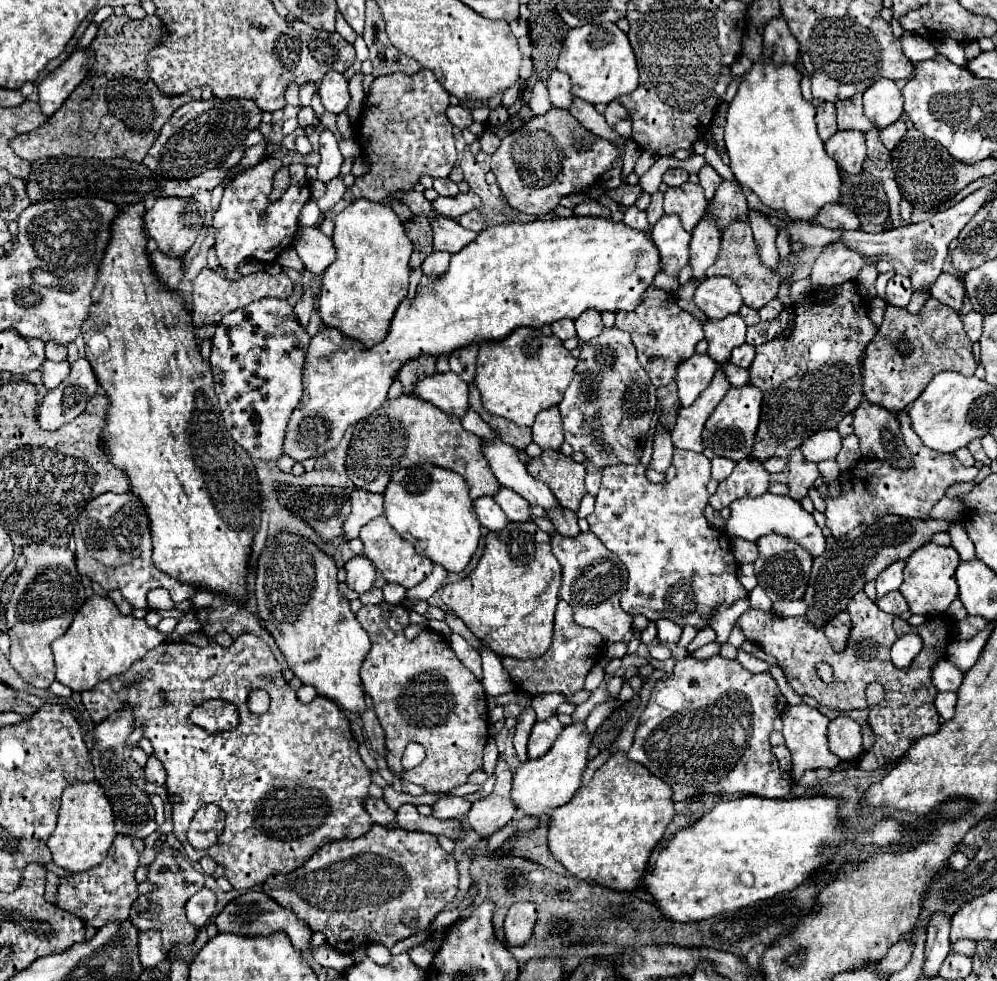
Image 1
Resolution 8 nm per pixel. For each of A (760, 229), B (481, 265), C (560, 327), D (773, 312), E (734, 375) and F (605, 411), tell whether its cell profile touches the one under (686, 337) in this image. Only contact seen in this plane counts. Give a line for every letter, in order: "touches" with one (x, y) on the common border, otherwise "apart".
A: apart
B: touches (637, 304)
C: apart
D: apart
E: apart
F: touches (636, 355)

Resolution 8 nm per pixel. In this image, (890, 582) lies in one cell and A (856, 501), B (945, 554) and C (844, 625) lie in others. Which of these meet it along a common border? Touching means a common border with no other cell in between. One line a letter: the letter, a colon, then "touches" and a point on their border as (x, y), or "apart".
A: apart
B: touches (903, 575)
C: apart

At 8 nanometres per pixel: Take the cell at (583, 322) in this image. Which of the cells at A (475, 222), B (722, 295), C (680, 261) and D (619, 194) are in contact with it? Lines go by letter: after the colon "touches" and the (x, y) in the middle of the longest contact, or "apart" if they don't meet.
A: apart
B: apart
C: apart
D: apart

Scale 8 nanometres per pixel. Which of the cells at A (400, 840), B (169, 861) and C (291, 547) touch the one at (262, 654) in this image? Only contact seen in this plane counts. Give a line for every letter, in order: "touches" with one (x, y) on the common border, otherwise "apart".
A: touches (314, 854)
B: touches (187, 856)
C: touches (330, 700)

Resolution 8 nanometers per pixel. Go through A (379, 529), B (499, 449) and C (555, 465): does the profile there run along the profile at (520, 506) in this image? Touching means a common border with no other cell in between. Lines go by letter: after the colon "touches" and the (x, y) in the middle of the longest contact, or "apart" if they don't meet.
A: apart
B: touches (518, 494)
C: apart

